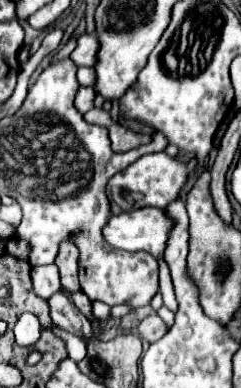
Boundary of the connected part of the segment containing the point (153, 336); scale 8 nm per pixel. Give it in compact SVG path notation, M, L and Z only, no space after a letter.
M149 315L145 317L141 323L139 323L139 333L143 339L147 339L149 343L155 343L157 339L161 339L165 333L167 333L167 327L165 323L161 321L159 315Z

